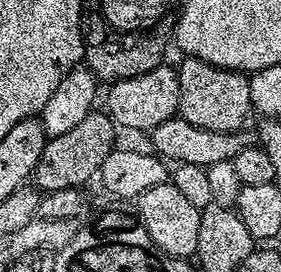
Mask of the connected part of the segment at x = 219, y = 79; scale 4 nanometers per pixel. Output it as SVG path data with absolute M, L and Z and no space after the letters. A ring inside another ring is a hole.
M185 57L184 63L178 66L180 75L180 109L179 117L184 118L190 124L198 128L210 128L210 132L236 132L245 129L248 114L253 113L250 100L249 75L239 70L227 70L218 68L214 64L206 64L206 60Z

